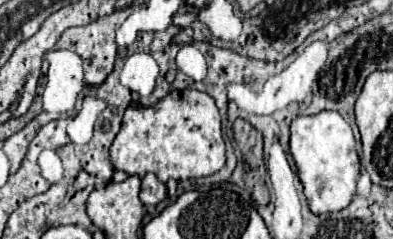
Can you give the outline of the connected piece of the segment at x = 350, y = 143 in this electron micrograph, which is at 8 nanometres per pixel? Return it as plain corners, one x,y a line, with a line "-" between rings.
322,110
312,116
296,116
290,128
290,152
304,186
308,206
314,214
344,210
354,194
360,174
356,140
350,124
336,110

